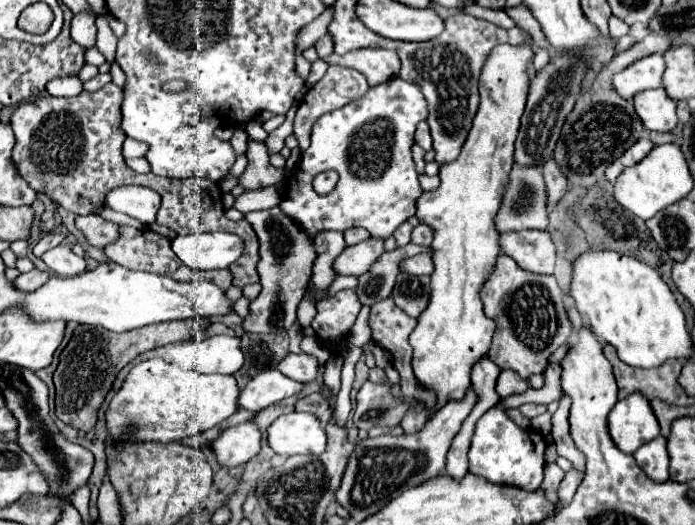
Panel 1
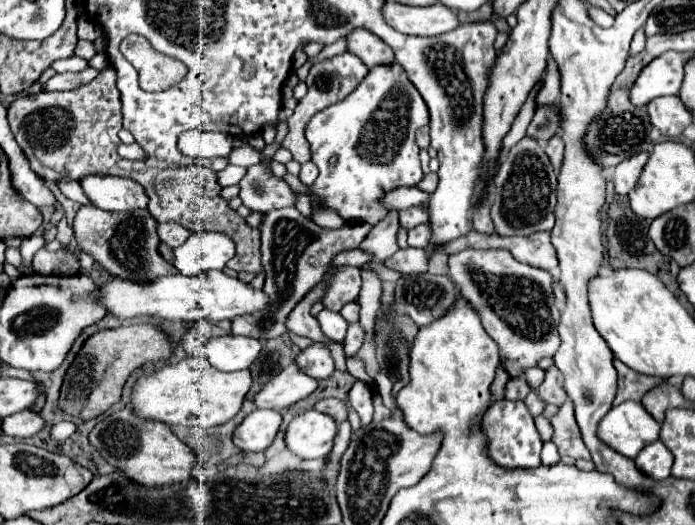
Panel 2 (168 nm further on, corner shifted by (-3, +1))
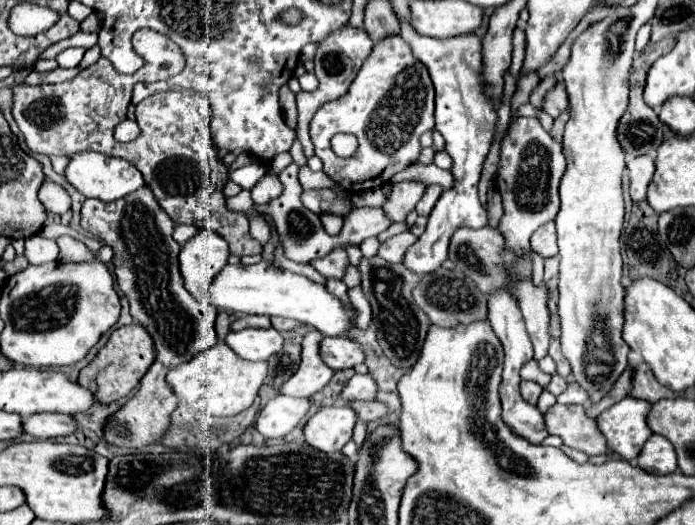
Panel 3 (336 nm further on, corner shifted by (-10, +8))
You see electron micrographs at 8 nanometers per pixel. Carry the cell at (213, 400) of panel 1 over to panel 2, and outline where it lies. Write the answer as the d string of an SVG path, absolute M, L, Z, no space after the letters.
M187 358L161 368L157 374L141 376L133 388L131 408L141 418L161 420L165 424L211 428L229 422L239 412L251 384L253 380L249 370L221 372L215 370L207 358Z

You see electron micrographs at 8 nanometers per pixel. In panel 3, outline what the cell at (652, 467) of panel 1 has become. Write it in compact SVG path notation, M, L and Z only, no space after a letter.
M652 435L638 455L638 465L650 473L674 473L678 467L672 443L666 443L662 435Z

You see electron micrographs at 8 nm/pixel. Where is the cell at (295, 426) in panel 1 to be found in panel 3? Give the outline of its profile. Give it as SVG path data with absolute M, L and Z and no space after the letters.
M348 405L322 407L304 425L306 443L318 451L340 451L352 437L352 427L358 421Z

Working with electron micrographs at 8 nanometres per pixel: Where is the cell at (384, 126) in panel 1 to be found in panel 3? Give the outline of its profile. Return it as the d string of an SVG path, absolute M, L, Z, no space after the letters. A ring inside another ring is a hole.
M394 35L394 37L388 37L374 45L370 59L366 59L366 63L362 65L362 71L358 71L358 75L346 95L322 105L316 111L316 115L310 123L310 137L316 147L316 155L324 163L324 173L330 179L334 179L338 185L352 189L354 185L364 185L366 181L380 177L388 167L392 167L394 173L398 173L398 171L414 165L422 151L420 135L432 127L434 127L434 87L430 83L430 75L428 75L426 67L422 67L422 63L418 63L418 59L414 59L410 47L406 47L402 37ZM336 133L356 135L358 149L352 157L342 159L332 151L330 139Z

